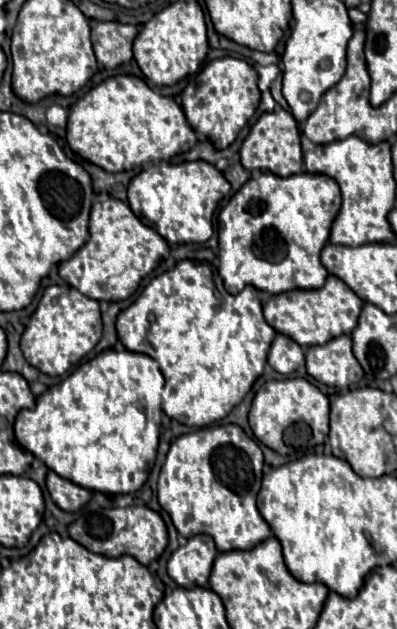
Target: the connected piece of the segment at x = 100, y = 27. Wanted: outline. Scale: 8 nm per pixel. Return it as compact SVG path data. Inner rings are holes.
M98 22L92 24L92 46L96 60L104 68L116 68L132 60L132 42L138 30L130 24Z

